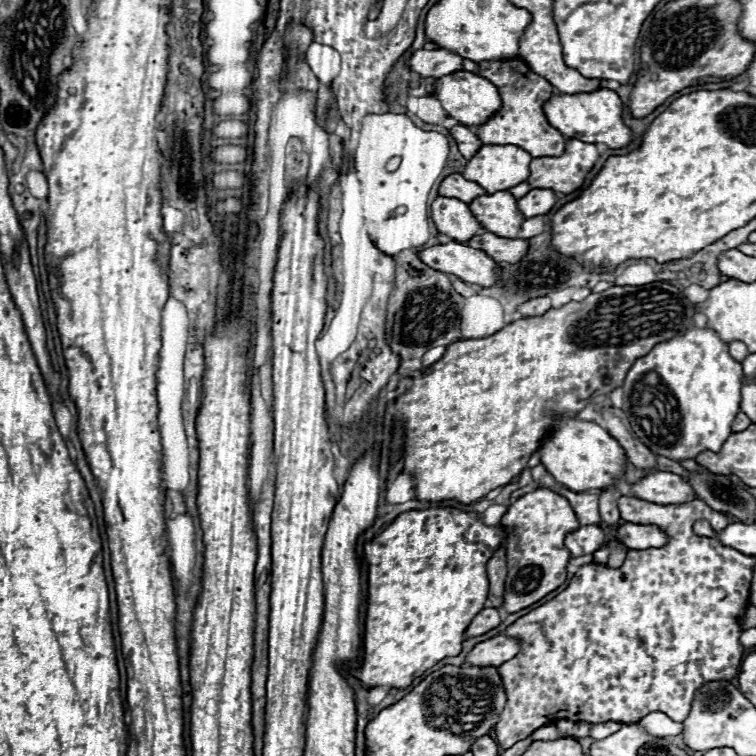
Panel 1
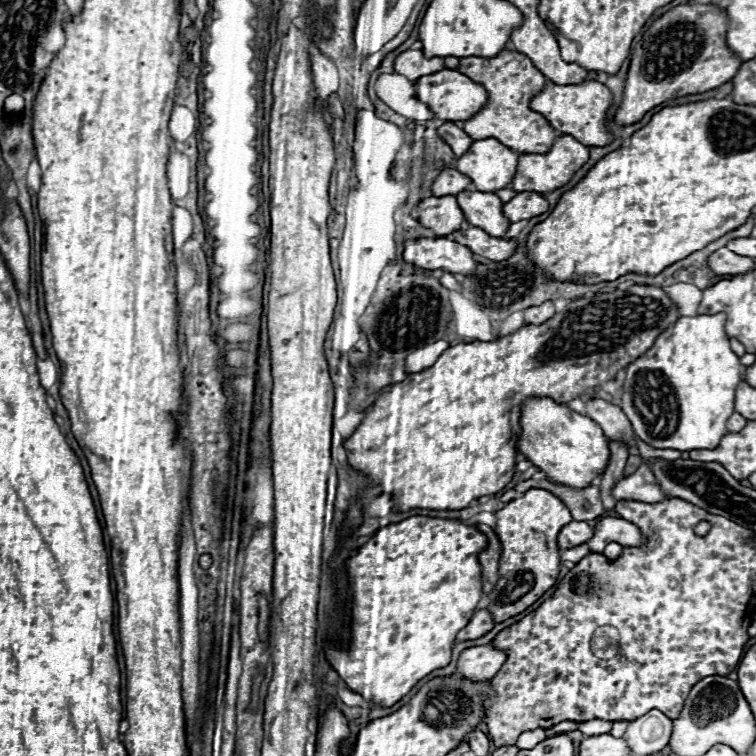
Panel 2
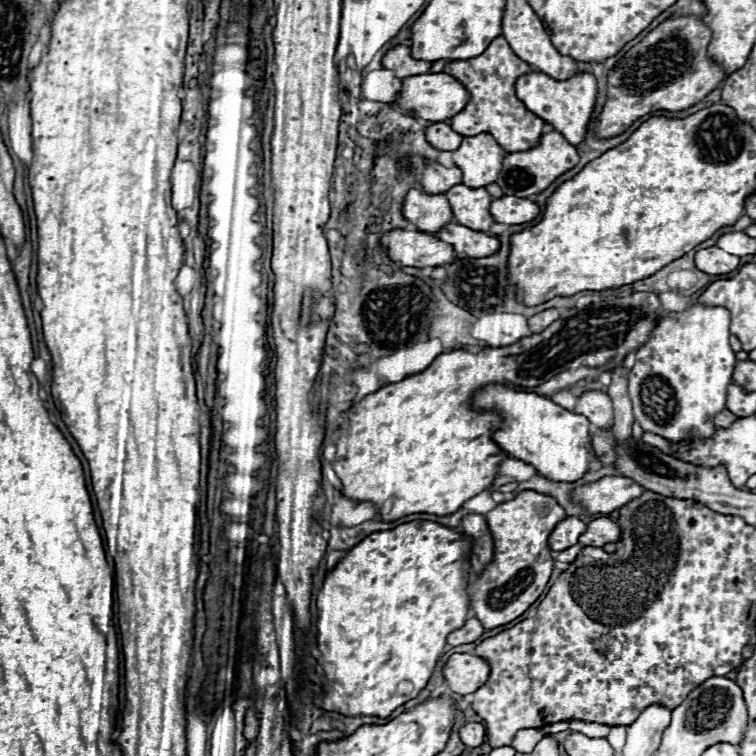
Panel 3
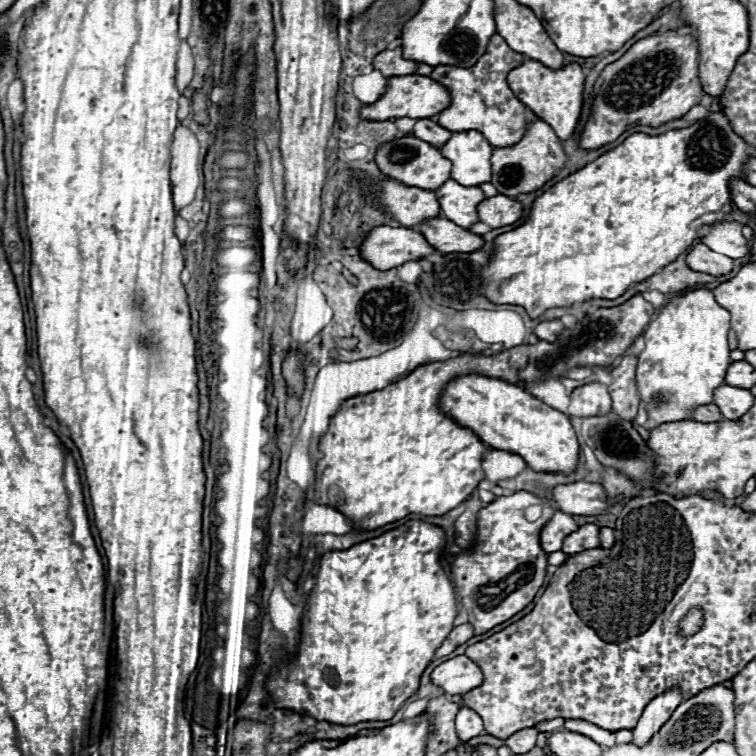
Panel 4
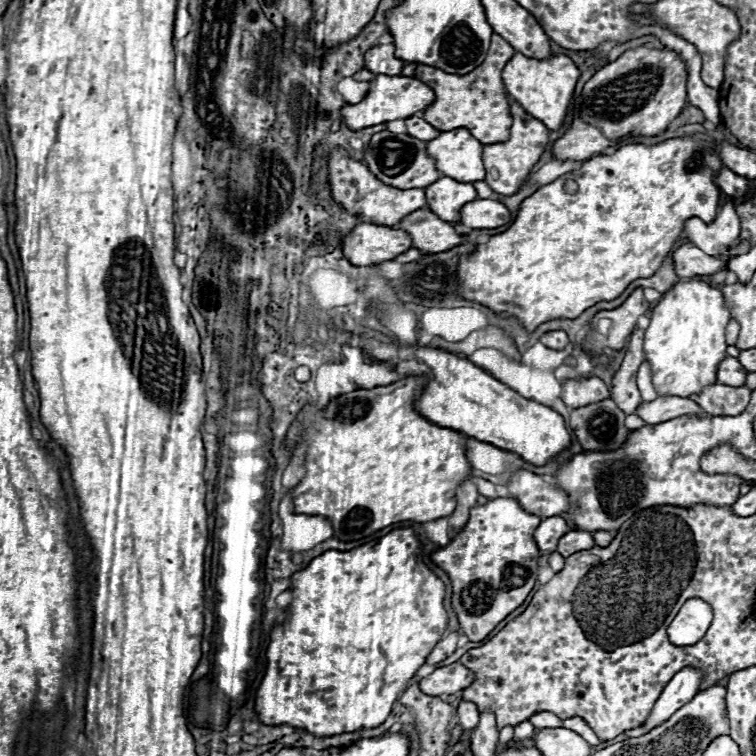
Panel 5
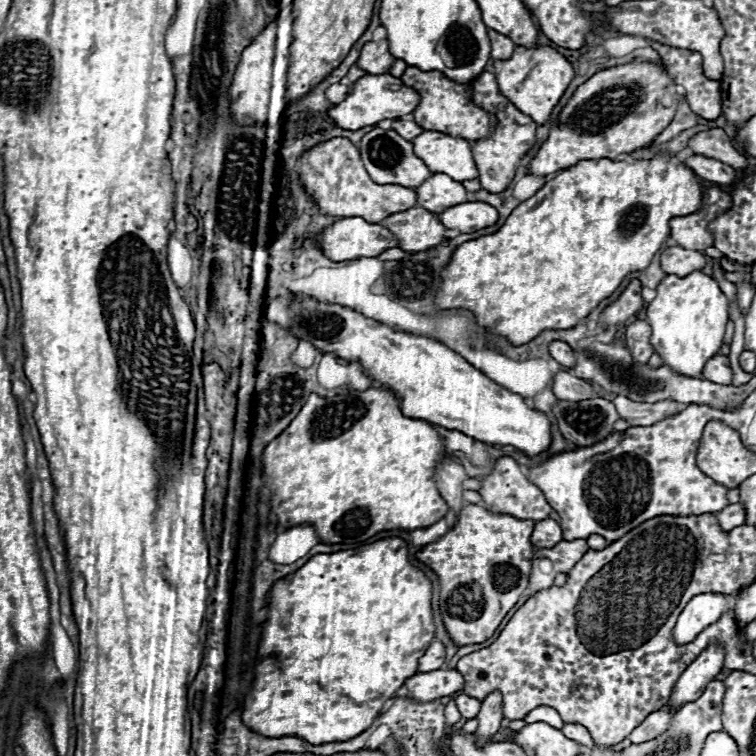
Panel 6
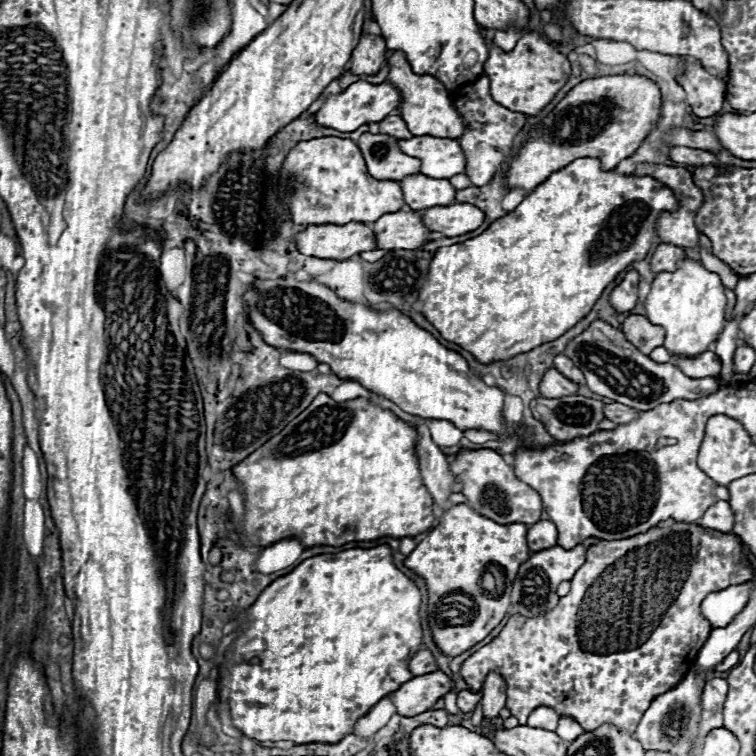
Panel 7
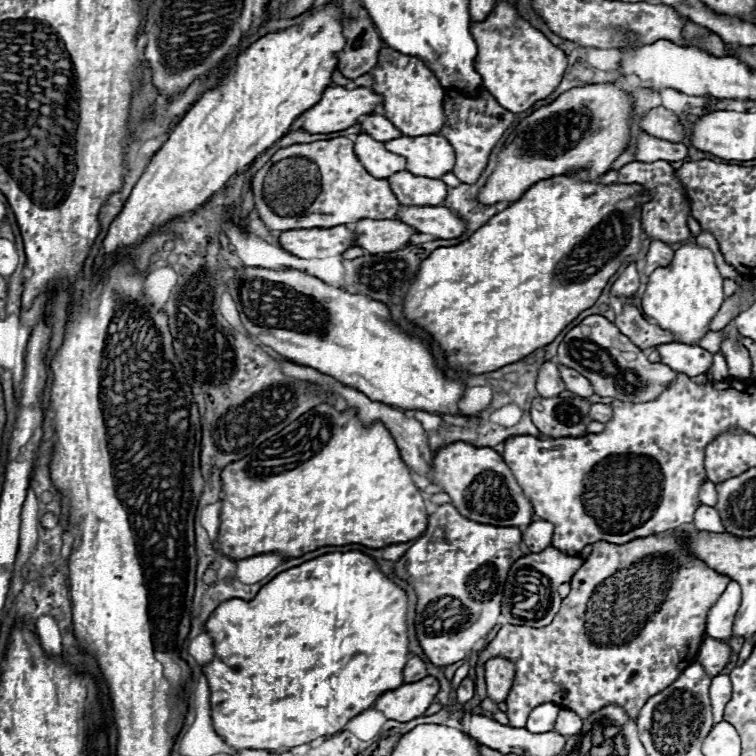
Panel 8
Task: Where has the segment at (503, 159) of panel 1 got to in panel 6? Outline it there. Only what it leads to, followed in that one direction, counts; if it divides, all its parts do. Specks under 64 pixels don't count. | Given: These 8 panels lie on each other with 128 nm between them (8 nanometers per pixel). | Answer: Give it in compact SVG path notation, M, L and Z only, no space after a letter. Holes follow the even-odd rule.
M422 132L412 140L414 154L422 158L430 172L448 174L452 180L478 178L478 170L470 152L470 144L442 132Z

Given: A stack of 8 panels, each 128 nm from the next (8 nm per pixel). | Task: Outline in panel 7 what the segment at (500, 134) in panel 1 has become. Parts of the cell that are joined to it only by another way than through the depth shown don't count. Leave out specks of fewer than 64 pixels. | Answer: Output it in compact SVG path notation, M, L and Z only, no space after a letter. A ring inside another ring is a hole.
M508 28L508 30L494 30L494 32L492 32L492 40L494 40L494 42L496 42L504 52L512 50L512 48L516 46L518 38L520 38L520 32L518 32L516 28ZM394 52L388 58L390 72L386 76L386 82L394 84L400 90L402 102L400 102L400 116L406 122L406 128L414 136L438 136L438 138L458 138L464 132L464 120L456 114L452 100L448 96L448 90L444 84L430 74L414 74L410 70L410 64L404 56L404 52Z

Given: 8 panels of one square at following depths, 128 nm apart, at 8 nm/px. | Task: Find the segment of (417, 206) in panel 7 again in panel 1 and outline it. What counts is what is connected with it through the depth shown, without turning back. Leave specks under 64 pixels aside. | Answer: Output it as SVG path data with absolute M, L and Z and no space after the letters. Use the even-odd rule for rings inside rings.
M504 190L504 194L484 194L470 204L474 218L492 234L500 238L514 238L524 222L524 216L516 208L516 198Z

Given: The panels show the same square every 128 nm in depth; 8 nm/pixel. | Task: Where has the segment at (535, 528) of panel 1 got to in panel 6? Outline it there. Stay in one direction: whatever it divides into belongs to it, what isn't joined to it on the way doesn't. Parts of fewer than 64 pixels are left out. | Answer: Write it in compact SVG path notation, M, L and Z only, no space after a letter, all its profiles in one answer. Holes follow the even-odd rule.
M478 504L464 506L456 524L438 540L422 546L416 558L432 568L440 582L440 616L450 640L460 648L488 640L506 612L528 586L534 548L530 544L534 522L506 514L492 514ZM456 590L470 590L470 598L452 598Z

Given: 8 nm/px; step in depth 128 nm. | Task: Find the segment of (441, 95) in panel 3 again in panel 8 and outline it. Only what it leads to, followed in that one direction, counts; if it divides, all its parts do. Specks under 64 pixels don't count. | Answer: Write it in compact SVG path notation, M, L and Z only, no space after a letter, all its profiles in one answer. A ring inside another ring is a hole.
M328 86L322 98L300 114L302 130L308 134L340 132L358 122L360 116L380 110L382 98L368 88L346 90L344 86Z

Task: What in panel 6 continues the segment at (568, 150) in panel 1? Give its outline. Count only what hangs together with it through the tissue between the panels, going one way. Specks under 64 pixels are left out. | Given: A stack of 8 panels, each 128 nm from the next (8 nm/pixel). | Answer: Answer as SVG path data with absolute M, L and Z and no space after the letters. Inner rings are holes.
M484 70L472 82L472 102L478 108L486 110L488 114L494 114L498 120L498 124L492 128L490 136L474 140L474 142L470 142L470 146L472 146L472 156L474 156L474 162L478 168L478 180L480 180L482 188L488 192L502 192L512 182L514 170L516 170L516 164L520 162L520 158L534 146L534 142L536 142L534 134L536 134L538 124L532 118L528 118L526 114L522 114L520 110L516 110L516 106L512 106L500 94L494 74L488 70Z

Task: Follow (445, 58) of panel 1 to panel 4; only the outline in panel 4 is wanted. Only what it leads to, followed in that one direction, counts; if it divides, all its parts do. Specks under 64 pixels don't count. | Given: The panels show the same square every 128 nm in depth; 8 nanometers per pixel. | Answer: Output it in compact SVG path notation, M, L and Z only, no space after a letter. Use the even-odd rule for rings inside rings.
M400 48L380 52L378 56L374 56L372 66L374 70L380 70L386 78L390 78L392 74L412 74L416 70L416 62L402 58Z

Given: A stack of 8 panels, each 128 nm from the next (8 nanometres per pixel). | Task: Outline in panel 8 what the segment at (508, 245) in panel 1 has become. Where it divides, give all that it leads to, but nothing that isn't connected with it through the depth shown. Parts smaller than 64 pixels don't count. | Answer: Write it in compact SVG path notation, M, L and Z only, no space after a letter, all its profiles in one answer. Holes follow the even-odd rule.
M358 220L354 224L348 226L354 232L354 246L360 246L364 250L368 250L370 254L382 254L388 250L400 250L400 246L408 246L408 240L412 234L416 234L416 230L412 230L408 224L400 222L400 220Z

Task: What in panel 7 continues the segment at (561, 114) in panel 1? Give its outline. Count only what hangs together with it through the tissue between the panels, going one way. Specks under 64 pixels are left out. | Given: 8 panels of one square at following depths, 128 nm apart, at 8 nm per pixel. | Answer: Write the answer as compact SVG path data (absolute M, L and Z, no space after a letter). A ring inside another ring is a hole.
M480 28L480 34L488 46L488 60L484 62L484 74L490 78L492 98L508 110L522 112L526 116L536 116L556 92L570 78L570 62L564 54L560 54L554 46L550 46L538 32L524 32L514 50L500 50L490 38L486 38L486 30Z

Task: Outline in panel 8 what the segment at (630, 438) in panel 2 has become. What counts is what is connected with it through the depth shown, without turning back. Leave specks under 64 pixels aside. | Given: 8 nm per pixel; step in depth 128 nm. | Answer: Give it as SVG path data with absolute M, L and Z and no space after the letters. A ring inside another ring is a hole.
M546 360L540 370L538 370L538 380L536 380L536 390L542 398L554 398L564 392L564 382L560 378L560 370L554 362Z

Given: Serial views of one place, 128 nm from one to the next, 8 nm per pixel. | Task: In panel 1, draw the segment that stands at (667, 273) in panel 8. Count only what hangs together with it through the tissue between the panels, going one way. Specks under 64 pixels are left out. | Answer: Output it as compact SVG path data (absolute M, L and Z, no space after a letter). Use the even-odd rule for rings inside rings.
M688 328L672 340L660 342L654 350L634 362L622 384L624 406L628 420L636 436L654 452L672 460L696 458L704 450L720 452L726 438L732 434L730 426L740 410L740 388L742 388L742 366L728 354L728 344L712 328Z

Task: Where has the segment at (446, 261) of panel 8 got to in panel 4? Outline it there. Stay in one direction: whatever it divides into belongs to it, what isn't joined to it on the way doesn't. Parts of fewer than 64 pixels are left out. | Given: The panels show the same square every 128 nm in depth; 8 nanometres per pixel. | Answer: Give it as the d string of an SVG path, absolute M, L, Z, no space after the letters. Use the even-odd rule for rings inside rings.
M710 112L706 118L698 120L696 124L692 124L688 128L670 130L670 132L660 134L660 136L648 136L648 134L642 134L642 132L636 132L636 134L628 136L620 146L616 146L614 150L598 156L594 162L590 162L582 170L566 176L564 180L560 180L552 188L548 188L542 196L538 196L532 202L532 208L530 208L530 212L528 212L528 216L526 216L522 226L518 226L518 228L514 228L510 232L504 232L504 234L494 238L494 252L492 252L488 264L484 264L480 268L480 280L482 280L480 290L482 290L482 294L494 304L516 304L516 306L522 306L528 312L530 318L542 316L548 308L574 306L574 304L582 304L582 302L598 300L598 298L614 300L614 298L622 296L632 284L650 278L652 274L660 272L668 262L672 262L678 254L686 252L694 244L694 240L698 238L698 232L704 226L716 224L716 222L724 220L726 214L730 214L732 198L730 198L728 182L732 178L742 178L744 176L742 174L742 166L744 166L746 158L750 156L748 148L750 146L732 130L728 118L724 118L722 112Z

